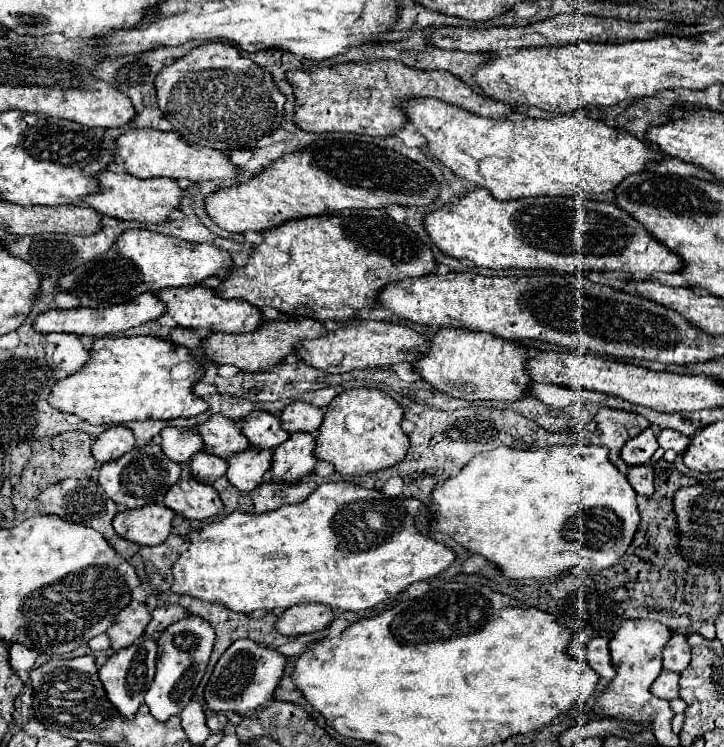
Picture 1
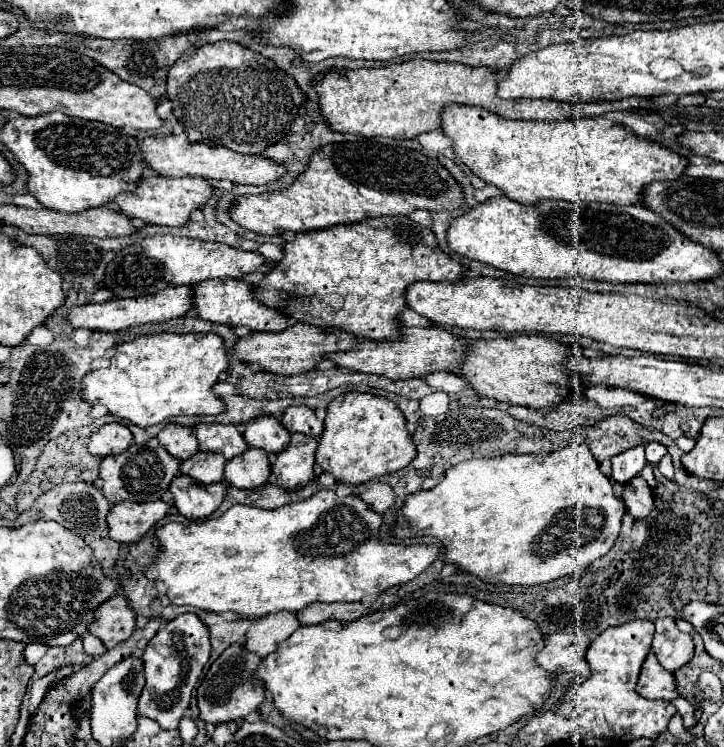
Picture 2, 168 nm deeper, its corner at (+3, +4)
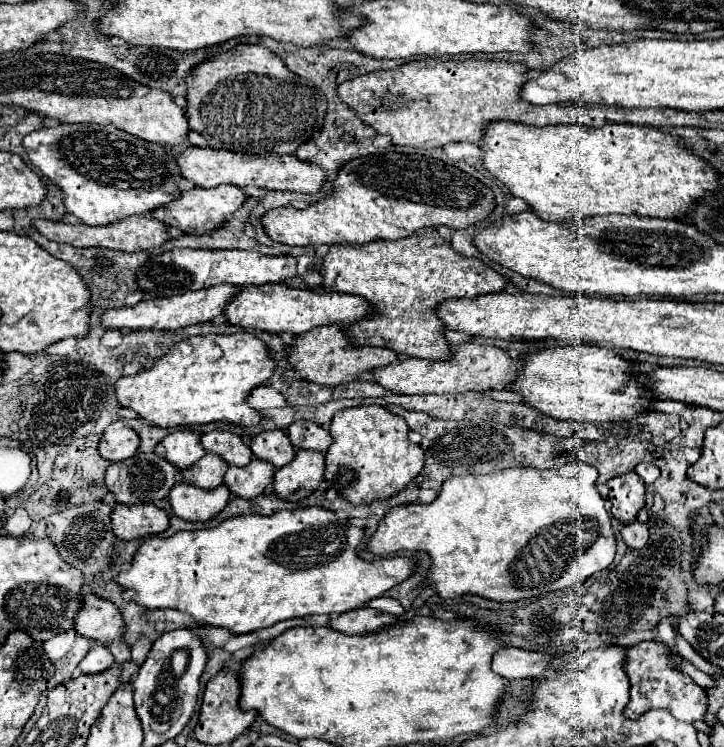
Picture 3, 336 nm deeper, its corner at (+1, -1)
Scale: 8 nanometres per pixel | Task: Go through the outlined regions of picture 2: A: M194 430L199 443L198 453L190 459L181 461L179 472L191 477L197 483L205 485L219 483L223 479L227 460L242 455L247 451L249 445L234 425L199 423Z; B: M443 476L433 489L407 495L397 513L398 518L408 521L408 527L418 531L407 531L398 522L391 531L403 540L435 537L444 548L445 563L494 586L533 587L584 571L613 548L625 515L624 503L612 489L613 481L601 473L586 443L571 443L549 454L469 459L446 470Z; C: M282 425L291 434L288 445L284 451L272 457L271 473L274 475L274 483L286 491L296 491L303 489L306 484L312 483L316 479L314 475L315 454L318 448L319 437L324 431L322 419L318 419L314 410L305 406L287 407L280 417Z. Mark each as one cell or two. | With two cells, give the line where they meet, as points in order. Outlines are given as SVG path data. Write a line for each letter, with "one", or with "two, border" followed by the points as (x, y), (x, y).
A: two, border (198, 450), (219, 452), (226, 460)
B: one
C: two, border (291, 434), (300, 432), (318, 438)

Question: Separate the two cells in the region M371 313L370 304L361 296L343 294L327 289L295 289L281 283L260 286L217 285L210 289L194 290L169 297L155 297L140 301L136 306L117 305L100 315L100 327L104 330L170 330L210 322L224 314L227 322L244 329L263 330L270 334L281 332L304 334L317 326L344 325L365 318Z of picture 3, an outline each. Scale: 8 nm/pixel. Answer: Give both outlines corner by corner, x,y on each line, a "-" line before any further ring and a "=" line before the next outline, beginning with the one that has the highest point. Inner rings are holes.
266,283
260,286
242,286
223,310
227,322
244,329
263,330
270,334
281,332
293,335
304,334
317,326
344,325
365,318
371,313
370,304
361,296
343,294
327,289
295,289
281,283
=
217,285
210,289
194,290
169,297
155,297
140,301
136,306
125,307
117,305
100,315
100,327
104,330
170,330
199,325
210,322
214,317
220,316
225,310
230,298
236,295
239,287
231,285

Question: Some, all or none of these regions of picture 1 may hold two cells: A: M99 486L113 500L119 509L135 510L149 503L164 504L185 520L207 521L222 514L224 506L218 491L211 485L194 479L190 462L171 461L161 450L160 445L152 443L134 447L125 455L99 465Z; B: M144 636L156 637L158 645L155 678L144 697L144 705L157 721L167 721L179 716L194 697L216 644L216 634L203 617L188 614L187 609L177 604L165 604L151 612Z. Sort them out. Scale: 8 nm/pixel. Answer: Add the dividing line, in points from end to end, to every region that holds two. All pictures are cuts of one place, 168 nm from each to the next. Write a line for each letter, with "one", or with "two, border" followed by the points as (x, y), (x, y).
A: two, border (180, 464), (178, 479), (164, 493), (164, 503)
B: two, border (187, 613), (184, 617), (169, 624), (156, 637)

